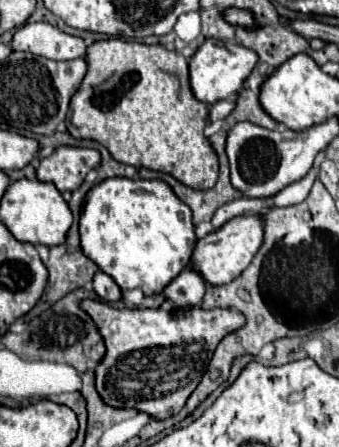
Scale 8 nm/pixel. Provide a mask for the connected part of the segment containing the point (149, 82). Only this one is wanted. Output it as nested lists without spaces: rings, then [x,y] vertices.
[[[101,40],[91,44],[87,50],[87,60],[91,62],[91,74],[83,78],[83,84],[73,96],[69,108],[71,136],[89,138],[103,144],[113,158],[123,164],[171,172],[173,178],[195,190],[213,188],[219,176],[219,158],[209,138],[203,134],[209,122],[207,104],[193,98],[193,90],[189,90],[189,60],[173,50],[165,50],[159,44],[147,46],[123,40]]]

